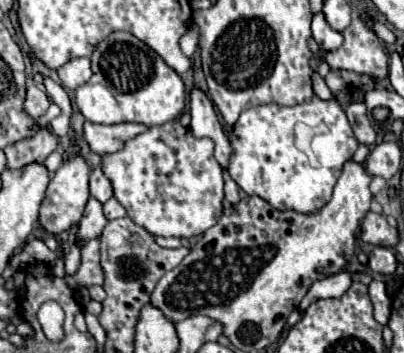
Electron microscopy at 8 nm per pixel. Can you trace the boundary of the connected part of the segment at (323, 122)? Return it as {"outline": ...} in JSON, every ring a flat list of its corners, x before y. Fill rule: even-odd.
{"outline":[[312,97,304,105,282,107,282,105,264,105,252,107,240,113,232,129,232,163,230,177,248,193,258,195,268,201,274,209,294,209,294,211,316,211,328,203,332,187,340,177,342,165,352,159,358,139,346,119,344,107,336,97,324,101],[296,125,308,125,310,133,306,145,296,145]]}

